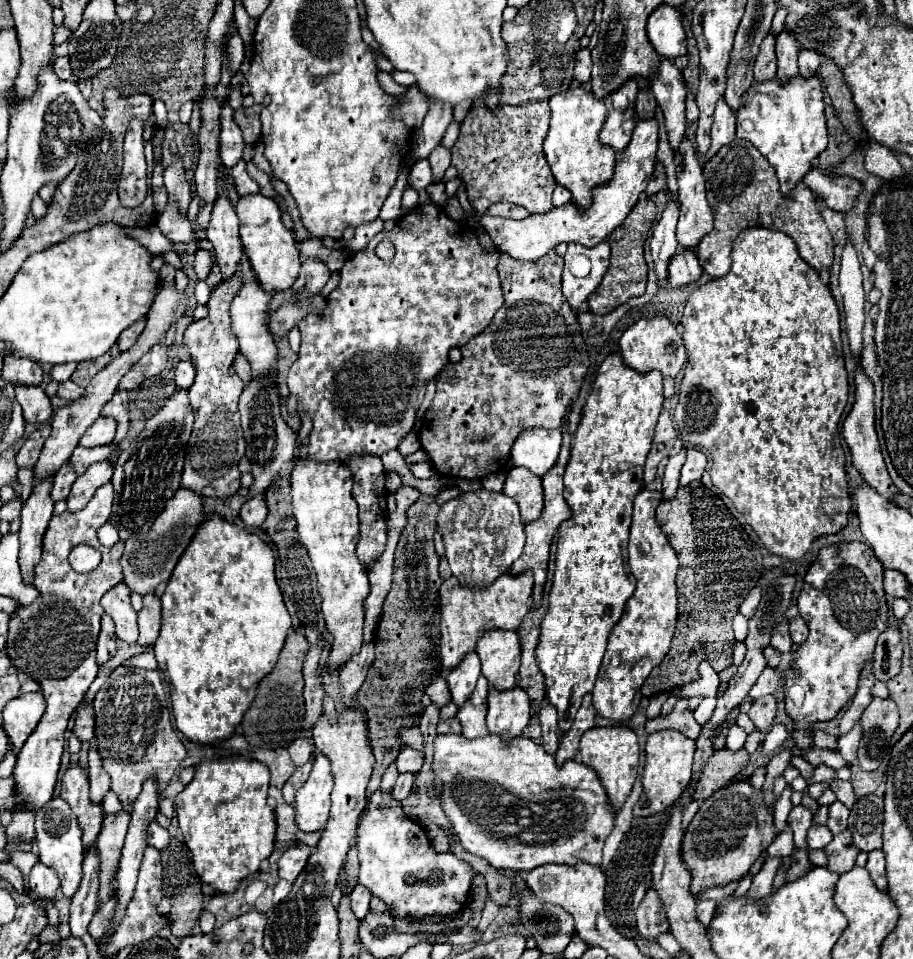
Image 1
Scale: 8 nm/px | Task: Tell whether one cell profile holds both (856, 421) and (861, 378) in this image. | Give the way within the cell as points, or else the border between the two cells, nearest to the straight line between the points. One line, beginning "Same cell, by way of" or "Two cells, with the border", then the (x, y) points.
Same cell, by way of (856, 414)

